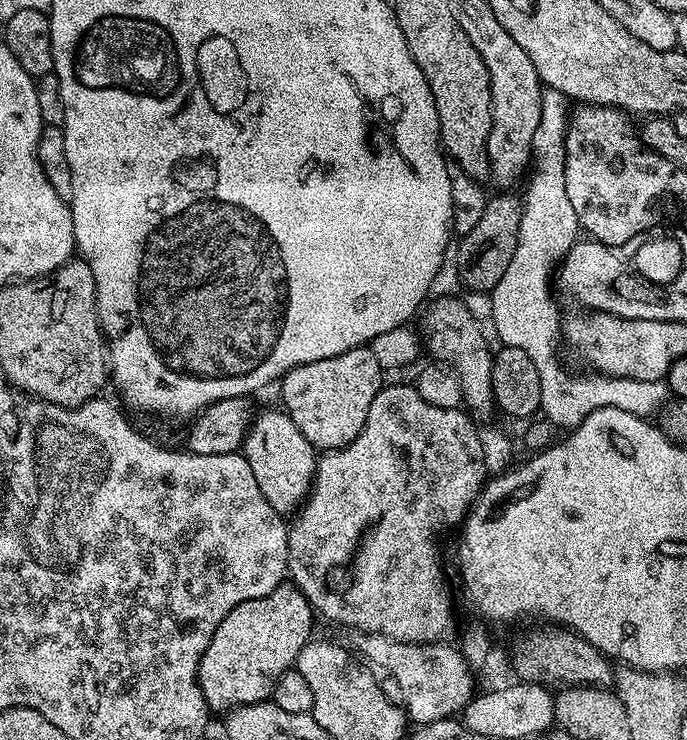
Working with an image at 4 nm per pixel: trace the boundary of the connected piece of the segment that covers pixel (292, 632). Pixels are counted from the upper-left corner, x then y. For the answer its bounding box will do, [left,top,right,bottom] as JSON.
[198,582,314,714]

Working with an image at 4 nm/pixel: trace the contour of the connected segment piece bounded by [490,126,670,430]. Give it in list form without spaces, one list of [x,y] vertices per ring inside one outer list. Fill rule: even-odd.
[[[541,126],[534,134],[534,142],[532,143],[532,163],[530,168],[530,177],[532,181],[528,184],[528,190],[522,194],[522,203],[524,209],[522,210],[522,222],[518,230],[518,246],[514,250],[514,258],[510,258],[510,266],[506,266],[506,274],[502,274],[502,278],[498,278],[498,286],[494,286],[490,293],[492,300],[492,318],[490,321],[490,328],[496,331],[496,336],[501,341],[499,342],[506,348],[517,348],[523,350],[525,354],[530,354],[530,362],[534,362],[534,366],[538,369],[538,386],[542,386],[542,398],[540,399],[540,412],[543,419],[548,421],[550,425],[557,429],[571,430],[578,427],[587,416],[594,414],[594,410],[602,410],[603,408],[617,408],[618,410],[626,410],[635,416],[643,416],[645,418],[652,418],[663,409],[666,401],[669,399],[670,393],[668,391],[667,383],[664,380],[639,380],[638,378],[618,378],[617,376],[601,376],[599,374],[587,374],[588,376],[579,376],[576,372],[567,372],[564,369],[564,364],[560,361],[560,356],[556,353],[556,347],[561,347],[562,344],[562,316],[560,320],[560,312],[556,309],[556,304],[552,301],[552,292],[548,287],[553,287],[554,273],[557,271],[558,265],[567,256],[568,251],[576,244],[578,237],[581,235],[582,229],[578,222],[578,214],[574,214],[574,206],[570,206],[570,198],[566,194],[566,146],[564,145],[565,129],[548,128],[548,126]]]

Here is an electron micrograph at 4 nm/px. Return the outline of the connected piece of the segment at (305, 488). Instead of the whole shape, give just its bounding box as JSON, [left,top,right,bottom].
[242,412,317,514]

